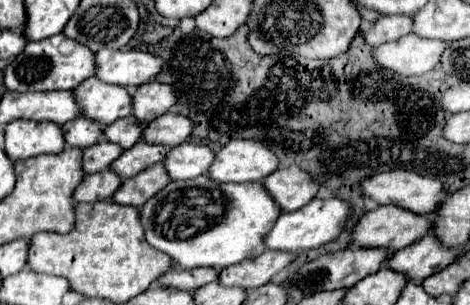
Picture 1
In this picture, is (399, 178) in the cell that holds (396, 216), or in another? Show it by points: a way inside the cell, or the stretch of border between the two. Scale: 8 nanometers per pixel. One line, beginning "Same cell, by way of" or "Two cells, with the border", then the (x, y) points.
Two cells, with the border (378, 205), (392, 204), (396, 205), (396, 207), (409, 209), (414, 213), (433, 218)

